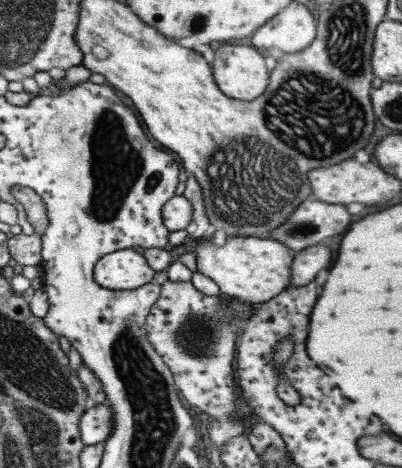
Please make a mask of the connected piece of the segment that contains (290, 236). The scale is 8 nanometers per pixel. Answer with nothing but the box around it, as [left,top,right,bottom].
[272,201,354,251]

